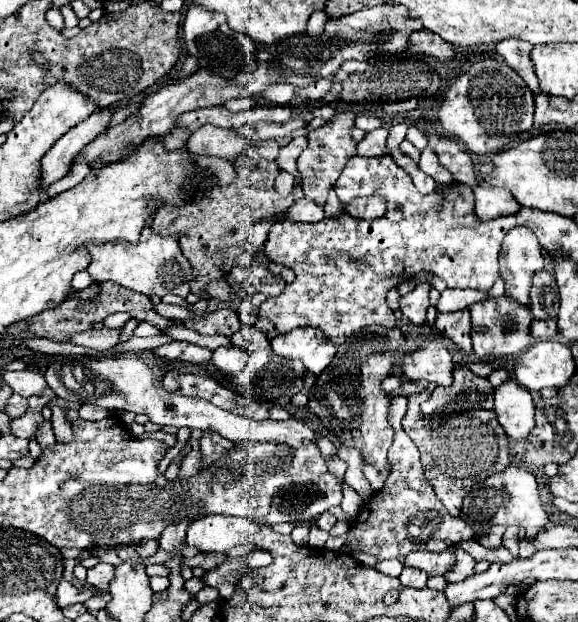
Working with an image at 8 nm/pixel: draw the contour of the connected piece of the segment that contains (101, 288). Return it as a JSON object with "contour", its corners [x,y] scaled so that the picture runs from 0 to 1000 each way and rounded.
{"contour":[[[173,453],[173,457],[159,457],[149,466],[138,469],[125,469],[121,479],[114,486],[107,486],[104,492],[69,502],[66,508],[59,508],[52,514],[52,534],[69,540],[69,543],[83,543],[93,550],[118,550],[125,537],[135,537],[142,531],[156,531],[163,518],[176,518],[183,508],[197,505],[197,502],[221,502],[228,511],[242,514],[242,518],[260,518],[263,524],[287,531],[291,524],[298,524],[294,514],[273,508],[263,495],[260,495],[260,482],[246,473],[235,473],[228,466],[218,466],[197,453]]]}

